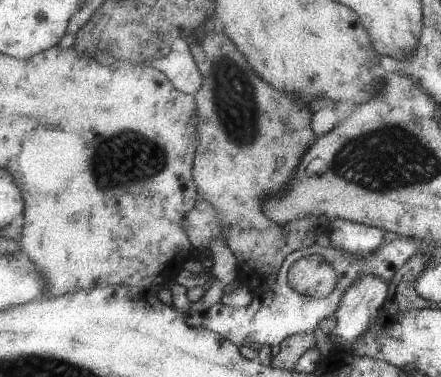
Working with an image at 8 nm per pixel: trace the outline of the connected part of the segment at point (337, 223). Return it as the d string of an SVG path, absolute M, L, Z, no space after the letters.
M333 220L331 234L341 242L339 250L346 250L359 258L369 258L370 254L375 254L381 248L385 231L377 227L361 226L349 220Z

